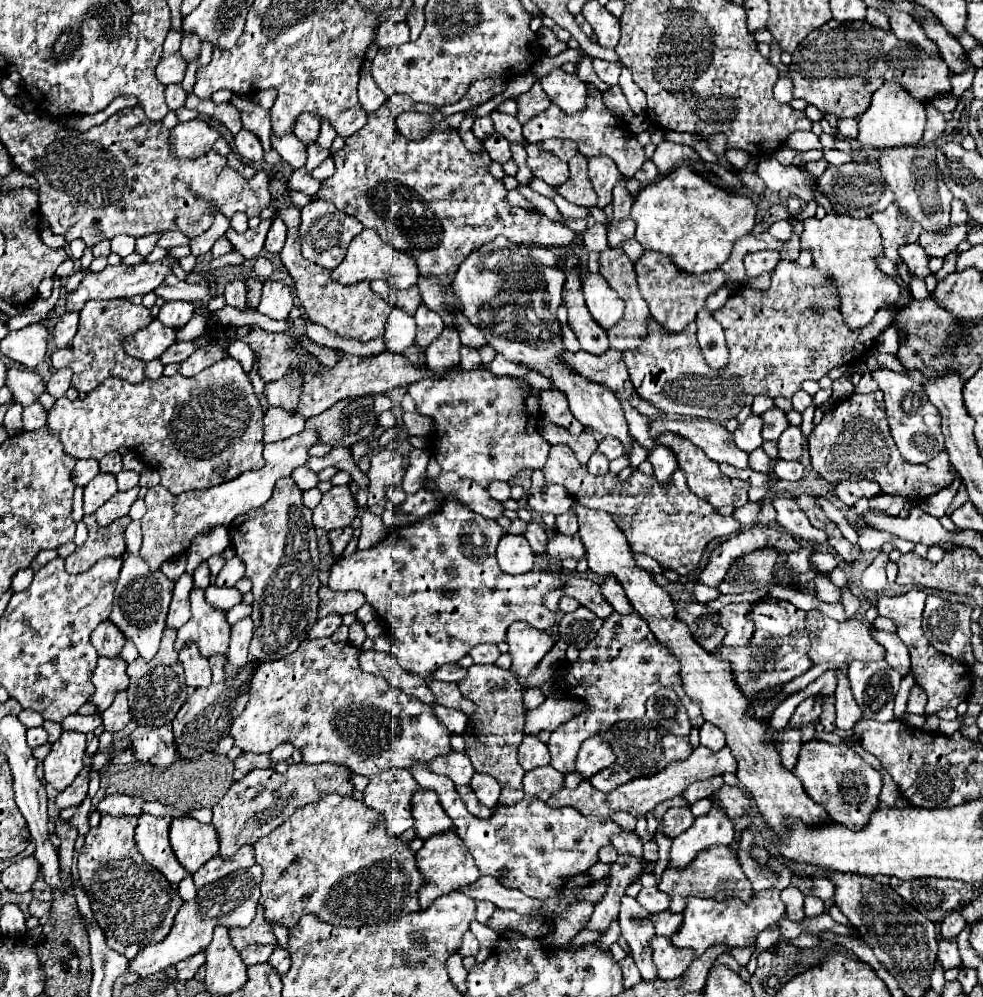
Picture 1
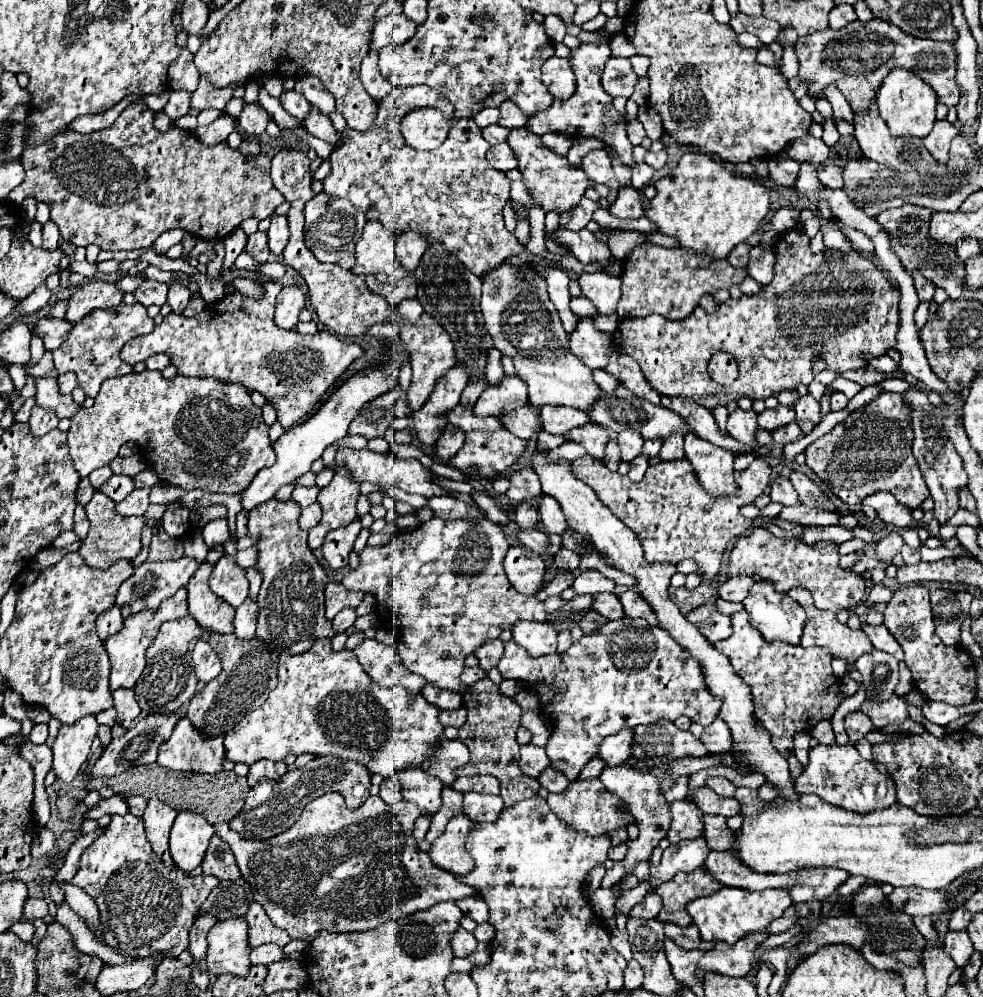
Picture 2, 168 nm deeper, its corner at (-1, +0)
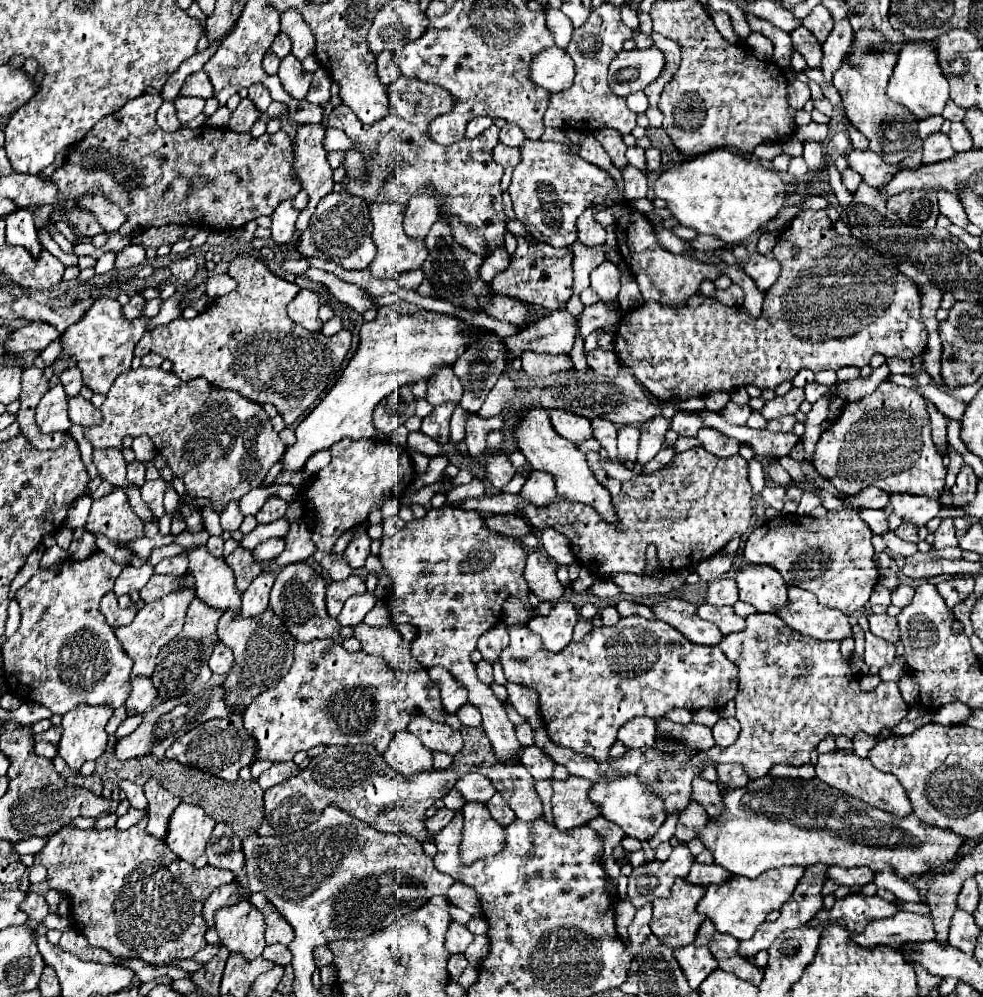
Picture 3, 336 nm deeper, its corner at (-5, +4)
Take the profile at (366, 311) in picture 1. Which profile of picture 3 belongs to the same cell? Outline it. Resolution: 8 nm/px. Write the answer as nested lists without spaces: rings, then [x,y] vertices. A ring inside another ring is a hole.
[[[316,123],[316,125],[300,125],[294,139],[294,169],[298,179],[302,181],[304,191],[308,191],[310,197],[308,207],[300,211],[296,223],[298,235],[308,227],[310,215],[314,213],[318,201],[334,189],[332,167],[326,161],[328,151],[324,149],[322,143],[324,137],[326,129],[320,123]]]

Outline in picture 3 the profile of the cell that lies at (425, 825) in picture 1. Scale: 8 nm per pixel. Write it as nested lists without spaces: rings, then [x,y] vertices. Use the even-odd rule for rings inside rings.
[[[398,731],[398,735],[394,735],[384,757],[390,767],[404,777],[432,769],[432,751],[426,751],[426,747],[422,747],[422,741],[408,731]]]

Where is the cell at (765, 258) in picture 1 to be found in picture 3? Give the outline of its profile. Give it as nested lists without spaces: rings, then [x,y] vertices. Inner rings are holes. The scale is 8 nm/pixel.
[[[754,253],[746,265],[744,265],[744,273],[748,277],[754,279],[756,287],[766,293],[778,279],[780,275],[780,263],[774,259],[774,257],[768,257],[768,255],[760,255],[760,253]]]

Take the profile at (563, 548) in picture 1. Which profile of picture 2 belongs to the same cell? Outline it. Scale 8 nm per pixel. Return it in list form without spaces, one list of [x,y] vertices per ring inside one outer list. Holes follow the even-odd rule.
[[[528,529],[528,531],[518,531],[518,541],[526,547],[530,547],[532,551],[544,555],[550,553],[550,541],[546,537],[544,531],[540,529]]]

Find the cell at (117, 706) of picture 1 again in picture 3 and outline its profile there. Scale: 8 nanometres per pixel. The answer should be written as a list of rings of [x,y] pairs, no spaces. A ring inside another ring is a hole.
[[[134,677],[132,679],[132,691],[130,691],[130,697],[126,701],[128,715],[144,713],[154,703],[156,697],[158,697],[158,691],[152,685],[150,677]]]

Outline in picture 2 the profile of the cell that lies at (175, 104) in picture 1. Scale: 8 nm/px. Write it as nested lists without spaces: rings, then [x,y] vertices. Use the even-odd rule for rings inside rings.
[[[172,91],[170,99],[164,107],[164,113],[170,119],[178,119],[178,117],[186,115],[188,109],[190,109],[190,93],[188,91]]]

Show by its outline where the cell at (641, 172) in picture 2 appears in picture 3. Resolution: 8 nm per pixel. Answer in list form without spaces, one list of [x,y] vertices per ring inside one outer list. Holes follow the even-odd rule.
[[[638,145],[628,147],[626,157],[628,157],[628,163],[630,163],[630,165],[634,165],[634,167],[638,167],[638,169],[642,169],[642,171],[646,169],[646,163],[644,163],[644,149],[642,149],[642,147],[638,147]]]

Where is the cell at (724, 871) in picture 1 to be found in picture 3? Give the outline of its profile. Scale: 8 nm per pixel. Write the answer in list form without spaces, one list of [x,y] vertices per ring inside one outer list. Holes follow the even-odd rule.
[[[676,879],[672,885],[672,895],[652,903],[654,917],[650,921],[650,929],[666,947],[678,949],[694,943],[696,931],[706,919],[696,913],[696,903],[704,893],[706,887],[690,885],[686,879]]]

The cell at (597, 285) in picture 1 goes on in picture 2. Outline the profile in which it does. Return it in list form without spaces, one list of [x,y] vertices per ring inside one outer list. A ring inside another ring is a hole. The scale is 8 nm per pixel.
[[[582,273],[578,277],[582,295],[592,301],[598,315],[614,315],[620,299],[620,279],[606,273]]]

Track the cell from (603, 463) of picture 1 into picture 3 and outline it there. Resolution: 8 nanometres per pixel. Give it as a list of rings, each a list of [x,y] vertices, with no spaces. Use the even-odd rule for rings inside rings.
[[[632,425],[622,427],[618,431],[618,453],[628,461],[636,461],[638,439],[640,439],[640,427],[632,427]]]

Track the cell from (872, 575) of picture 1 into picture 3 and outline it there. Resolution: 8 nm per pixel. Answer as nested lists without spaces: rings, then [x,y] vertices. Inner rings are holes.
[[[902,523],[894,533],[904,541],[912,541],[912,543],[920,541],[918,539],[918,525],[914,525],[914,523]]]

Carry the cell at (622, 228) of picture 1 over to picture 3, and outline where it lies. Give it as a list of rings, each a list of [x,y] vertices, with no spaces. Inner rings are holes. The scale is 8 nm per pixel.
[[[628,165],[622,169],[622,179],[624,179],[624,197],[628,201],[646,197],[648,185],[646,185],[646,175],[642,171]]]

